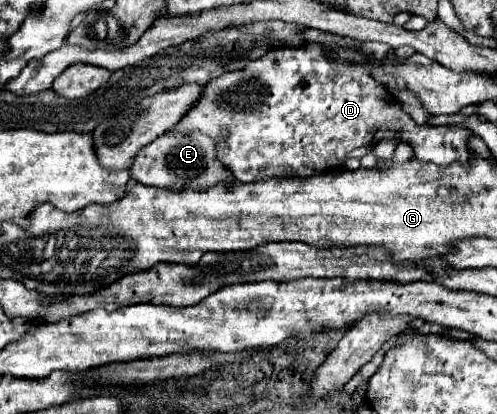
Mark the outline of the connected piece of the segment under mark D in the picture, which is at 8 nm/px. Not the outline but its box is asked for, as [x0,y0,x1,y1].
[176,44,474,182]

